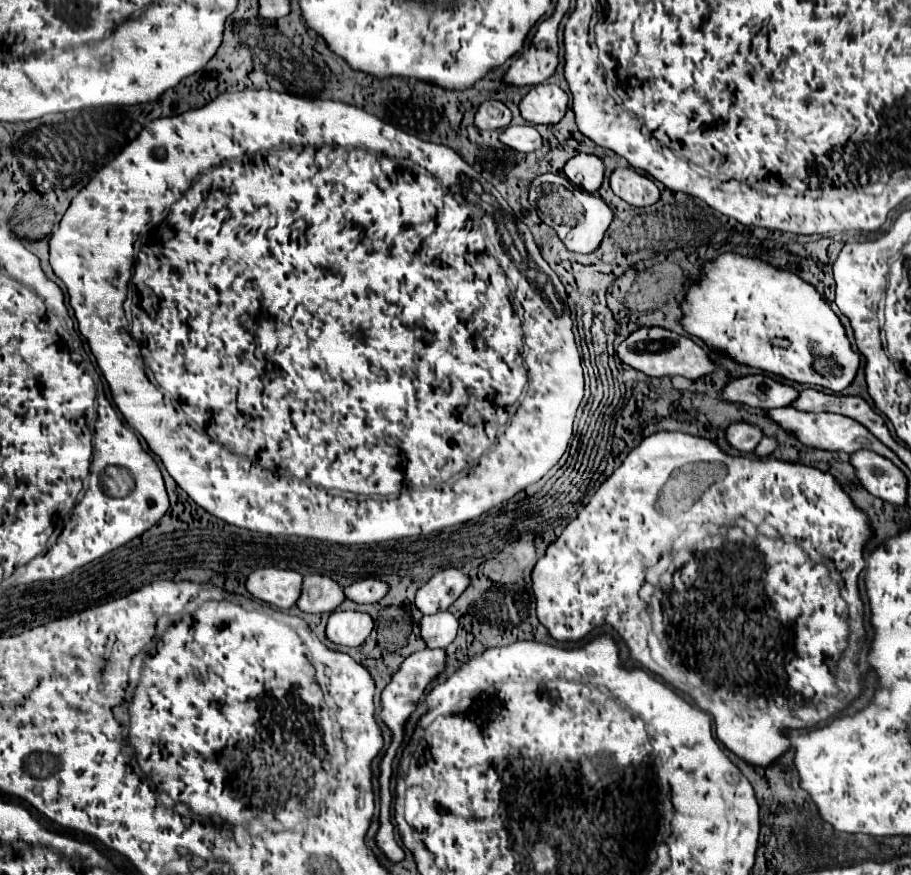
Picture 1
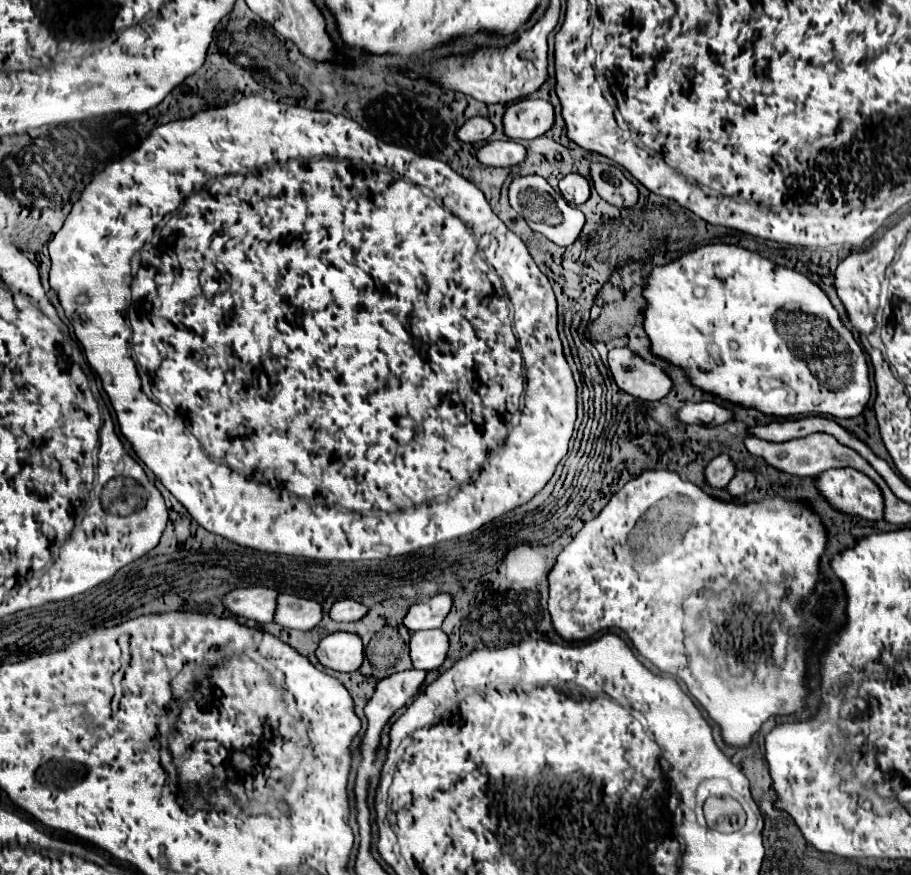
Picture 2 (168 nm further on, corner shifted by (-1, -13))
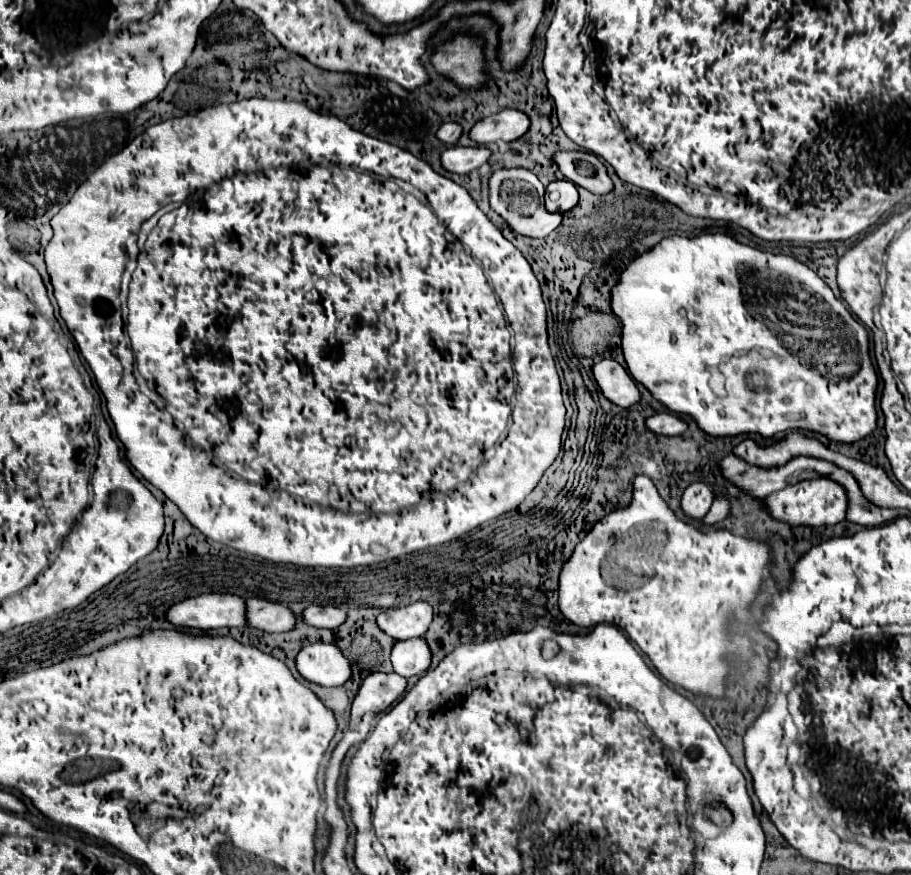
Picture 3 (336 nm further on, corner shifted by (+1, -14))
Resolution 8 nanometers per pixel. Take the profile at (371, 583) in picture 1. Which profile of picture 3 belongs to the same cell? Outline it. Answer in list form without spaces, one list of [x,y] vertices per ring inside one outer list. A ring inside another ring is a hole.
[[[308,606],[304,620],[316,628],[340,628],[348,618],[348,612],[338,606]]]

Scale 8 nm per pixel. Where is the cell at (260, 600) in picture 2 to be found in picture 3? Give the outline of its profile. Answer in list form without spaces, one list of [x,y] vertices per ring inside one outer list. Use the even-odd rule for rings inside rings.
[[[202,594],[174,604],[166,614],[172,624],[196,630],[246,626],[246,602],[236,594]]]

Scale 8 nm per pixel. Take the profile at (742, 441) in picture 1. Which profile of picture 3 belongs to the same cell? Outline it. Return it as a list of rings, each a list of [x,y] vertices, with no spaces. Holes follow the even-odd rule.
[[[692,482],[682,494],[682,510],[688,518],[704,518],[714,500],[714,488],[706,482]]]

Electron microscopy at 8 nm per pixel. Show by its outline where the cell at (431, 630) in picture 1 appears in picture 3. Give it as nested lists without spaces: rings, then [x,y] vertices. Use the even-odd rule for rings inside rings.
[[[424,638],[400,640],[394,644],[390,660],[396,674],[404,678],[422,676],[432,664],[432,650]]]

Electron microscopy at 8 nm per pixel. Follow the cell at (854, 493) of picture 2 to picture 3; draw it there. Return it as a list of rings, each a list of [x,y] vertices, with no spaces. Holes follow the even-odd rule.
[[[814,478],[814,480],[804,480],[798,482],[790,488],[778,490],[770,496],[766,496],[766,508],[768,512],[782,522],[788,524],[808,524],[808,526],[830,526],[836,522],[842,522],[848,514],[848,494],[846,488],[830,478]]]

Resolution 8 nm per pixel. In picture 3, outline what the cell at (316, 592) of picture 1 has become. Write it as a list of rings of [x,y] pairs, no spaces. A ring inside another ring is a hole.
[[[250,598],[248,604],[248,624],[264,632],[288,632],[296,626],[296,614],[276,602],[262,598]]]

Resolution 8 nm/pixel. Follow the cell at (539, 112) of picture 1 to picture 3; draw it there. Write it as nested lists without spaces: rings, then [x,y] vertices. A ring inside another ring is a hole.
[[[506,108],[494,116],[488,116],[474,124],[470,138],[478,144],[514,142],[530,130],[530,118],[514,108]]]

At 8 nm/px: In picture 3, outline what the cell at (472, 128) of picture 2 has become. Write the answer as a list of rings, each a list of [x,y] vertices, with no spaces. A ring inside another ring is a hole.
[[[448,122],[448,124],[442,124],[442,126],[440,126],[440,130],[438,130],[436,136],[438,136],[442,142],[446,142],[446,144],[456,144],[462,134],[464,134],[464,128],[462,128],[460,124]]]

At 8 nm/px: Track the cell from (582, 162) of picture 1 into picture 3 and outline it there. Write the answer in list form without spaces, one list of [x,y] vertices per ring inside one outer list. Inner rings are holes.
[[[556,180],[546,186],[546,208],[550,212],[568,212],[578,204],[578,188],[570,180]]]

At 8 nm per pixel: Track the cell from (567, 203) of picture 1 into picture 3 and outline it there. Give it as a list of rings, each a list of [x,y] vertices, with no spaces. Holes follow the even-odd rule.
[[[504,168],[490,176],[490,206],[496,214],[500,214],[510,228],[514,228],[522,236],[530,238],[546,238],[550,236],[560,224],[562,214],[548,212],[544,206],[544,184],[538,176],[524,168]]]

